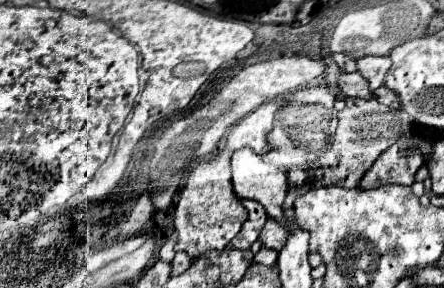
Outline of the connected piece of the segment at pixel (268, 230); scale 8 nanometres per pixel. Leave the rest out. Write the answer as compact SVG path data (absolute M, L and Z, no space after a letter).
M269 219L265 223L265 227L261 229L261 235L259 235L259 241L263 243L263 247L269 247L269 249L275 249L275 251L281 251L281 247L285 245L287 241L287 235L289 231L285 227L281 227L277 221Z

